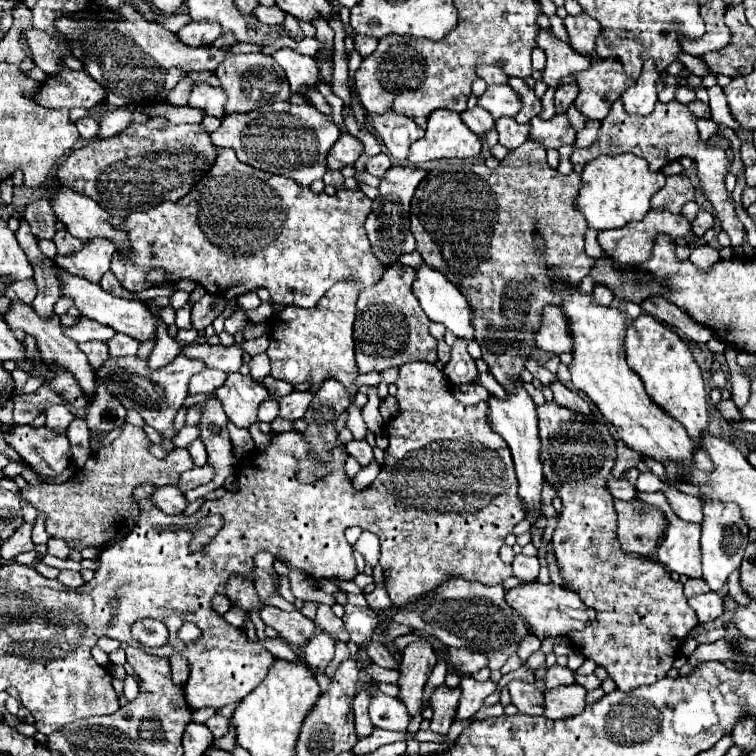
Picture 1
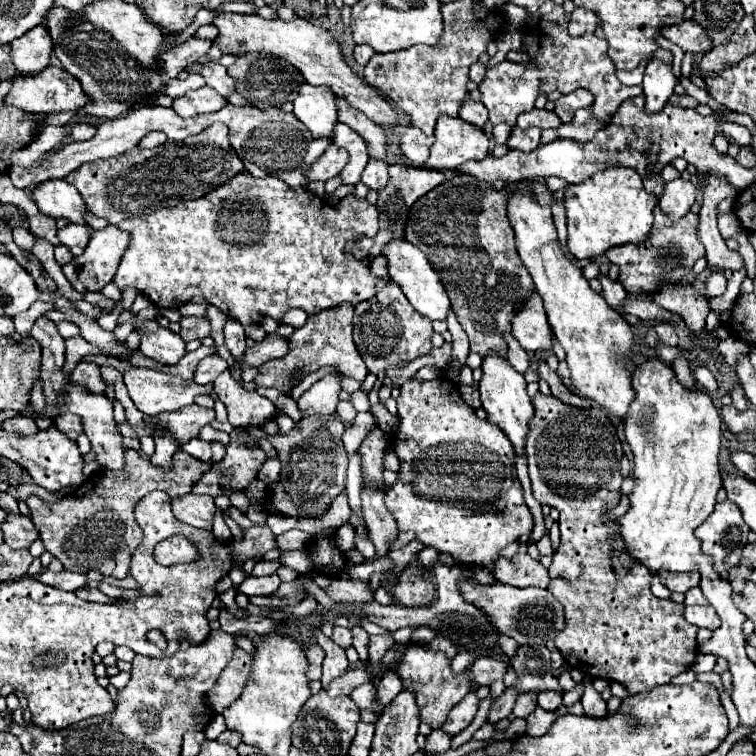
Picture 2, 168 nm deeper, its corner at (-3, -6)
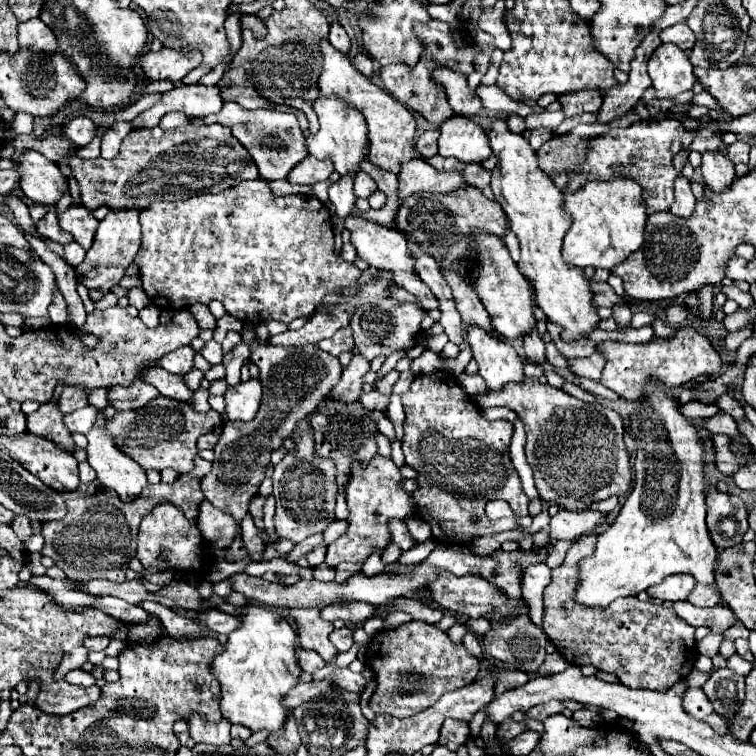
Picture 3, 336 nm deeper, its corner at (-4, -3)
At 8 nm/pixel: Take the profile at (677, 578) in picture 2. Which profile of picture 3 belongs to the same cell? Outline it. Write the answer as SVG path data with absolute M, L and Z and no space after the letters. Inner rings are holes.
M668 575L662 583L650 587L648 595L662 601L684 601L694 585L696 583L692 575Z

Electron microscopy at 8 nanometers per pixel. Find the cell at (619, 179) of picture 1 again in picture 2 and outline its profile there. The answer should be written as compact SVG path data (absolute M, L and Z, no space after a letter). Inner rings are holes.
M607 168L593 178L569 186L563 196L567 216L567 246L577 260L599 258L613 246L645 242L653 226L657 198L647 194L641 176L633 168Z

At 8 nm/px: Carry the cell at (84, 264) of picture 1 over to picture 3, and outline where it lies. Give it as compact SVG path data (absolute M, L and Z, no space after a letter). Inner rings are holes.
M134 209L118 211L118 213L110 211L100 221L100 225L96 229L96 235L94 235L94 243L86 251L86 259L76 267L76 277L78 277L78 281L88 291L108 293L124 277L126 267L134 261L134 255L138 253L138 247L140 247L140 221L138 221L138 213L140 211L134 211Z

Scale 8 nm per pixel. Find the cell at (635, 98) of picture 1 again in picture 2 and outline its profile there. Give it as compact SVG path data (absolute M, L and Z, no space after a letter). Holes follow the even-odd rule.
M651 60L645 68L643 78L643 94L645 94L645 110L659 112L667 100L675 94L675 86L679 78L673 74L673 66L663 60Z

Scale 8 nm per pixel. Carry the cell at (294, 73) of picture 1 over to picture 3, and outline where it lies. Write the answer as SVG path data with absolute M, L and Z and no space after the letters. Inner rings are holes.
M336 95L318 97L312 103L312 109L314 109L314 113L320 119L320 131L314 137L306 139L308 153L314 155L316 159L330 157L334 161L334 167L336 167L336 171L340 175L346 175L350 171L358 171L358 163L364 157L364 145L368 141L368 137L366 137L366 121L362 119L360 111L354 109L344 99L338 99Z

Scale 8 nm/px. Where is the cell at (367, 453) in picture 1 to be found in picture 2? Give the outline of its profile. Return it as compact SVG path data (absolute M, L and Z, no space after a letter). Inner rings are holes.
M363 492L363 518L369 528L369 538L377 550L377 558L385 556L389 552L389 542L397 538L397 522L389 514L383 492Z

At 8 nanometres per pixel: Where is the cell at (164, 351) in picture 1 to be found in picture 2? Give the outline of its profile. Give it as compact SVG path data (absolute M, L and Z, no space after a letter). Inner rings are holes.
M129 368L123 372L123 382L127 386L127 392L133 400L133 404L137 406L137 410L141 410L143 414L159 414L159 412L173 412L173 410L181 410L183 406L189 406L195 396L199 394L211 394L211 384L199 386L191 380L181 380L177 376L169 376L161 370L153 370L153 368Z

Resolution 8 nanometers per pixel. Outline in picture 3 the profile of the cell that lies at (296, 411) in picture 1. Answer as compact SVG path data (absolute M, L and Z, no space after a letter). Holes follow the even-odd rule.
M362 355L352 357L350 365L342 371L340 381L332 387L332 391L326 395L326 399L338 399L344 403L354 403L362 395L362 377L368 373L370 363L362 359Z

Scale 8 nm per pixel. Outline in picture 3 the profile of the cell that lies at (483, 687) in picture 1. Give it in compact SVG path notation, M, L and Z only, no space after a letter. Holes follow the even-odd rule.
M446 719L440 731L440 739L438 743L456 751L458 745L464 745L466 739L470 735L470 727L466 721L458 721L458 719Z

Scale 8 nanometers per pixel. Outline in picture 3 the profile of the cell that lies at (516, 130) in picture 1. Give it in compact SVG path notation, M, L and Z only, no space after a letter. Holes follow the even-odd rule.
M526 129L524 135L530 141L532 149L540 149L540 145L550 137L550 131L548 129Z

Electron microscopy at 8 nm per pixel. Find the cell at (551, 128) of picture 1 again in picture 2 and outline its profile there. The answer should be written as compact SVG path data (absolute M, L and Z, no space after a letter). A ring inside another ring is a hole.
M581 108L581 110L575 112L573 122L561 124L557 128L557 132L559 132L559 138L571 138L571 140L577 140L577 142L587 142L605 124L607 122L601 122L599 118L595 118L595 114L593 114L591 108Z

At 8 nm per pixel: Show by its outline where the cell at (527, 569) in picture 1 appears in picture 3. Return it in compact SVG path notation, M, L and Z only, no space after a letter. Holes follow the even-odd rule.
M536 563L524 569L520 577L522 597L530 603L530 619L536 627L542 629L543 618L543 593L546 585L550 583L550 569L546 563Z

